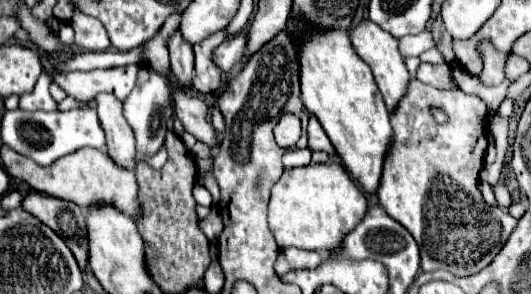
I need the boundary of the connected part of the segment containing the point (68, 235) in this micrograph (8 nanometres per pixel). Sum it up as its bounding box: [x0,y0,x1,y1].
[22,191,88,273]

